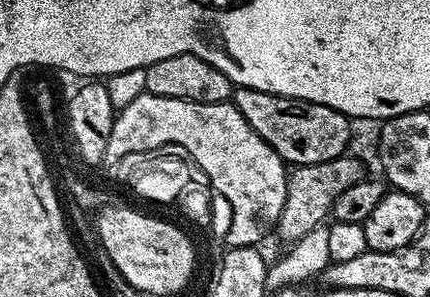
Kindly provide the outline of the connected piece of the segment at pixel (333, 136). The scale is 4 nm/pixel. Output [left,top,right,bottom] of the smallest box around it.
[231,87,350,166]

